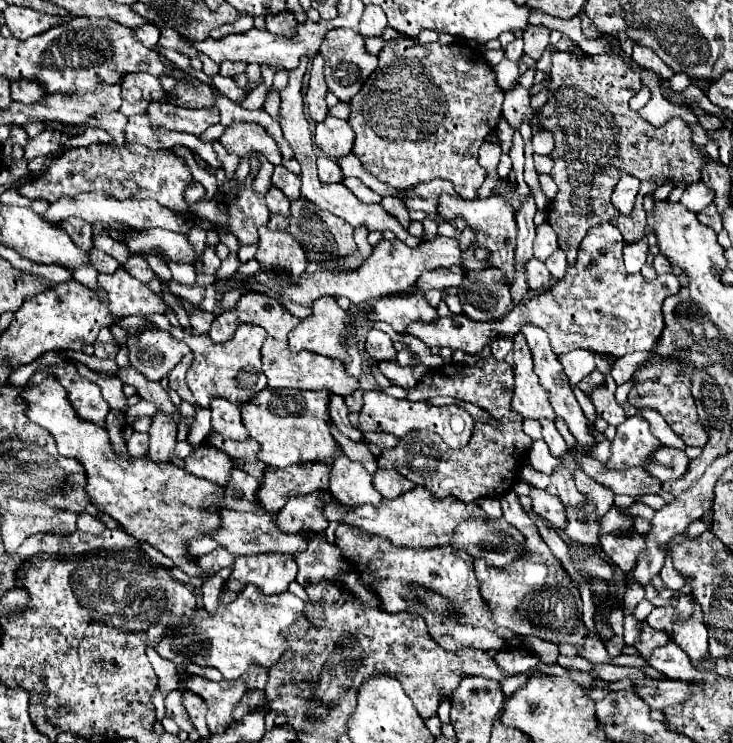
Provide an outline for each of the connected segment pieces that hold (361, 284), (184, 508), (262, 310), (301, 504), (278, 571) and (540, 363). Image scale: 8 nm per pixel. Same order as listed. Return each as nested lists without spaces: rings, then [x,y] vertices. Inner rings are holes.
[[[436,237],[434,241],[422,241],[418,247],[410,249],[400,239],[380,239],[380,243],[374,247],[372,257],[364,261],[364,265],[350,273],[330,273],[330,271],[316,271],[316,273],[302,273],[296,287],[290,289],[272,289],[282,299],[292,299],[294,303],[300,303],[304,307],[310,307],[314,299],[322,295],[334,295],[334,297],[348,297],[352,305],[358,305],[362,301],[388,297],[392,293],[406,293],[412,283],[418,279],[418,275],[424,269],[430,267],[452,267],[452,265],[464,265],[464,251],[458,247],[458,239],[450,237]]]
[[[46,379],[40,385],[28,381],[22,397],[28,401],[28,419],[54,435],[58,453],[82,461],[88,473],[86,491],[100,511],[106,511],[110,517],[114,517],[132,537],[146,541],[162,551],[186,575],[206,577],[210,573],[210,569],[202,569],[196,557],[184,549],[184,541],[208,535],[212,529],[220,529],[224,487],[194,477],[176,465],[158,465],[146,457],[124,459],[116,455],[108,433],[90,421],[78,419],[68,401],[68,393],[54,379]],[[210,495],[216,495],[216,503],[204,507],[204,499]]]
[[[244,293],[238,301],[238,305],[230,311],[220,313],[212,327],[210,327],[210,339],[214,343],[222,343],[222,341],[230,341],[232,339],[232,329],[236,329],[236,325],[240,323],[254,323],[260,325],[268,331],[268,339],[262,348],[262,369],[267,377],[267,386],[270,389],[308,389],[308,391],[320,391],[320,389],[328,389],[336,395],[352,395],[358,389],[358,381],[354,377],[346,375],[346,367],[340,359],[332,359],[332,357],[324,357],[318,353],[310,353],[310,351],[302,351],[298,355],[290,353],[288,334],[298,325],[300,319],[290,315],[284,305],[264,293]]]
[[[320,495],[290,497],[284,509],[280,509],[276,525],[284,533],[322,533],[328,527],[328,521],[324,521],[324,499]]]
[[[262,553],[254,557],[236,557],[232,573],[222,587],[220,603],[228,605],[228,601],[234,599],[248,583],[254,583],[264,595],[274,595],[286,591],[294,579],[294,555]]]
[[[524,325],[524,329],[522,329],[520,333],[524,333],[524,337],[526,337],[526,341],[528,341],[528,347],[530,347],[532,357],[534,357],[534,371],[536,371],[536,375],[540,377],[540,385],[546,389],[546,393],[548,393],[548,397],[550,397],[550,403],[552,403],[552,407],[554,407],[554,411],[556,411],[556,415],[560,415],[560,417],[566,421],[570,433],[576,437],[576,441],[578,441],[584,449],[596,445],[594,437],[590,435],[588,421],[586,421],[586,417],[584,417],[580,405],[578,405],[578,401],[576,401],[576,397],[574,397],[574,393],[572,393],[572,389],[570,389],[570,385],[568,385],[568,377],[564,375],[562,365],[560,365],[558,357],[554,355],[552,347],[550,347],[548,335],[546,335],[542,329],[534,327],[534,325]]]

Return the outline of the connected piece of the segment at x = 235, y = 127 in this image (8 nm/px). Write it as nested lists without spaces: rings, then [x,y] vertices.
[[[248,121],[230,123],[230,127],[226,127],[226,131],[222,133],[220,143],[228,153],[250,157],[252,151],[262,151],[270,163],[278,165],[282,161],[276,141],[258,123],[248,123]]]

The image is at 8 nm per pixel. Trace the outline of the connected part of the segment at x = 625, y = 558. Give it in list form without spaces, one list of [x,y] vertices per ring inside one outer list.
[[[618,533],[602,535],[600,547],[626,573],[630,573],[636,567],[640,553],[644,553],[644,549],[646,549],[644,539],[638,533],[634,533],[632,537],[618,537]]]

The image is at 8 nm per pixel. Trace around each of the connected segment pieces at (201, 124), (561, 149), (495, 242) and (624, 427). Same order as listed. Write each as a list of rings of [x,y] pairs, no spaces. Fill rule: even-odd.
[[[154,101],[148,107],[148,115],[152,121],[152,127],[168,127],[174,131],[186,131],[186,133],[204,133],[210,125],[218,123],[218,109],[184,109],[174,107],[170,103],[158,103]]]
[[[556,51],[552,55],[552,75],[548,85],[548,101],[538,111],[538,129],[550,131],[554,135],[554,149],[550,157],[554,159],[552,179],[558,185],[556,197],[550,201],[548,211],[548,225],[558,235],[560,249],[568,257],[568,265],[576,263],[576,253],[580,247],[580,241],[592,229],[592,225],[602,225],[604,221],[616,225],[620,233],[624,235],[626,243],[636,243],[644,235],[646,227],[646,211],[644,211],[644,197],[648,193],[654,193],[660,185],[666,181],[672,181],[674,187],[678,183],[692,185],[696,181],[702,181],[702,169],[708,165],[704,149],[698,147],[692,141],[692,129],[690,125],[674,117],[662,127],[652,127],[638,111],[632,111],[628,107],[630,97],[640,89],[640,75],[626,67],[626,63],[612,55],[594,55],[586,57],[582,61],[576,61],[570,53]],[[622,175],[632,175],[642,181],[640,193],[634,203],[634,211],[630,215],[622,215],[610,201],[610,195]]]
[[[440,195],[438,213],[448,221],[452,221],[456,217],[466,219],[466,223],[478,233],[476,243],[480,243],[482,247],[492,251],[490,263],[504,271],[504,275],[508,277],[508,283],[512,281],[512,277],[514,277],[514,247],[516,247],[516,215],[514,215],[514,207],[504,197],[490,195],[488,199],[464,201],[464,199],[454,199],[450,195]]]
[[[630,417],[616,427],[612,441],[612,457],[606,461],[608,469],[630,469],[642,467],[652,459],[652,453],[660,449],[660,439],[652,435],[650,423],[644,417]]]

